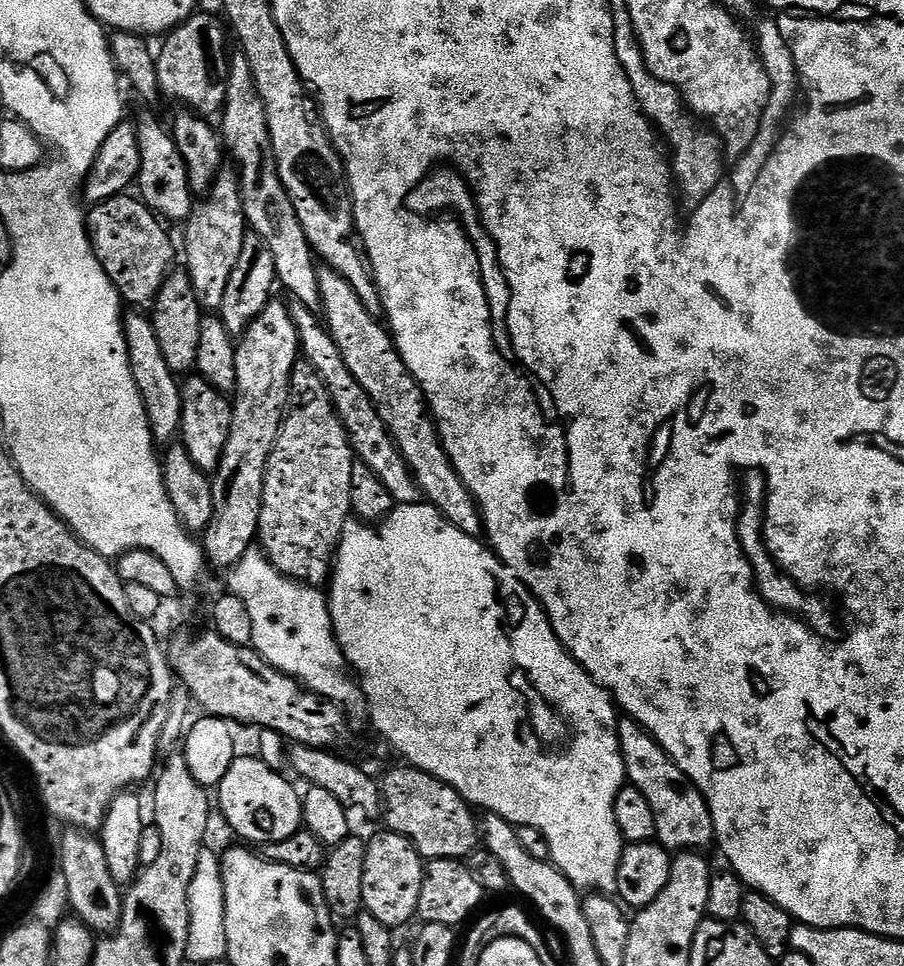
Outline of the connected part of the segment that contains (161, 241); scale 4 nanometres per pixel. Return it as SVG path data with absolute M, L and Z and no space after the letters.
M132 194L115 196L105 202L105 204L94 204L87 209L86 223L88 225L88 241L92 243L94 254L106 270L110 282L115 286L117 294L125 305L136 310L144 310L155 305L158 294L162 290L162 282L166 282L168 273L173 271L175 262L178 260L178 248L172 245L172 240L168 237L165 225L155 212L149 210L148 205L143 200Z

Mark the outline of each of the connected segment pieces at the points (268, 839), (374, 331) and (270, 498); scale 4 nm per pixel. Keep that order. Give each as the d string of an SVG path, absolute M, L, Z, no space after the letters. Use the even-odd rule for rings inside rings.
M237 755L236 760L230 766L230 770L226 770L226 778L222 778L218 795L220 795L220 804L218 800L218 812L224 815L224 820L241 836L249 845L257 844L263 846L273 844L274 842L282 842L286 838L290 838L290 834L301 831L302 821L304 818L304 809L302 807L302 796L296 788L284 776L279 776L275 772L273 765L267 760L260 759L259 755L244 756Z
M320 268L318 286L322 323L334 338L334 346L338 346L342 362L346 362L346 370L358 378L358 386L366 390L370 402L376 407L376 413L387 426L389 436L416 479L421 497L436 507L448 519L450 526L458 526L462 534L483 537L484 517L480 514L480 507L470 494L466 482L462 482L458 470L454 470L452 459L446 454L440 433L436 430L436 422L424 400L424 392L410 374L406 362L402 362L391 331L362 306L362 300L358 294L354 294L350 282L346 282L346 278L331 268Z
M298 362L292 371L288 406L274 450L268 459L264 505L260 519L259 547L269 562L284 576L301 584L320 586L331 577L336 549L345 524L353 515L351 508L351 470L354 453L342 422L337 418L330 394L314 366Z

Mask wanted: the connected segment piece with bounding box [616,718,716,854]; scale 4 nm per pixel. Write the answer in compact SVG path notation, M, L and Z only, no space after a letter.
M621 719L616 729L620 753L624 759L624 775L627 783L642 790L646 802L650 802L650 810L654 810L658 843L673 854L713 847L716 831L712 815L703 794L694 786L691 778L678 770L670 754L666 754L660 743L635 720Z

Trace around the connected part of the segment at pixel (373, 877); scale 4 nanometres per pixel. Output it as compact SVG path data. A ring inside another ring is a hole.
M383 830L367 841L366 871L362 877L364 911L374 914L387 928L399 930L414 920L418 910L418 894L422 894L425 861L402 834Z

